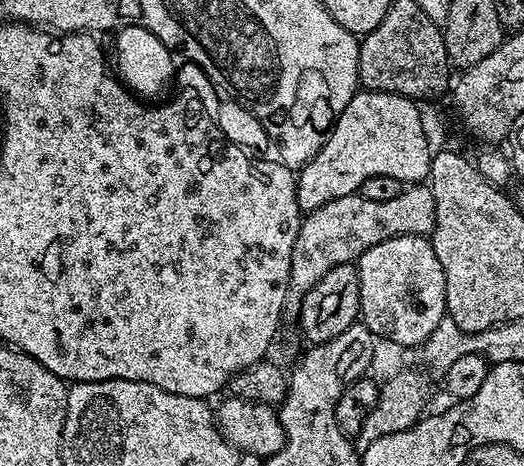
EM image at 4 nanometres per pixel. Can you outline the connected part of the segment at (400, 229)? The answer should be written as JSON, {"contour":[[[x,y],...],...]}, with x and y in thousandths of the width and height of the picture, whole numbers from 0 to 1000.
{"contour":[[[798,391],[767,401],[758,423],[739,433],[710,429],[676,416],[639,425],[624,442],[609,442],[576,470],[563,528],[555,536],[555,597],[540,672],[546,689],[573,689],[574,650],[582,633],[632,579],[649,567],[670,567],[683,558],[708,528],[739,519],[756,506],[817,509],[830,485],[830,425],[817,393]]]}

